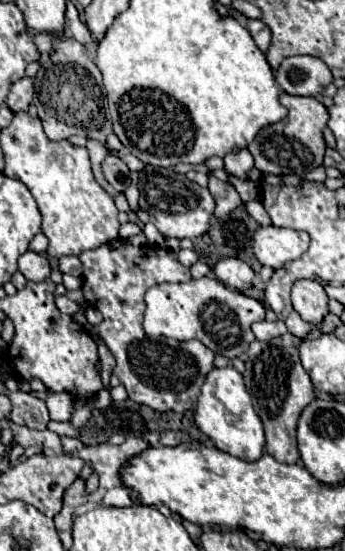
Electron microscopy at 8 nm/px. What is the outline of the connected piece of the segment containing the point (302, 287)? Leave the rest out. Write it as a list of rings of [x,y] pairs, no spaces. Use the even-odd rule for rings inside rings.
[[[313,279],[297,281],[291,291],[291,301],[293,301],[293,309],[307,323],[317,323],[329,313],[327,311],[327,293],[323,285]]]

